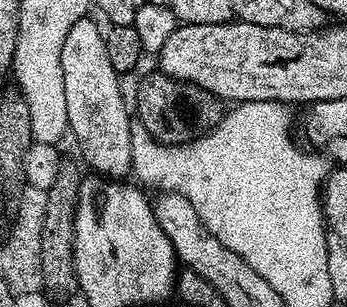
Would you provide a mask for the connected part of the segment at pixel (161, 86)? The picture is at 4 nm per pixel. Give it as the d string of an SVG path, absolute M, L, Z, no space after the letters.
M160 70L143 77L137 88L136 119L160 144L186 144L198 140L220 122L222 115L223 101L218 96L212 96L194 84L166 76Z

